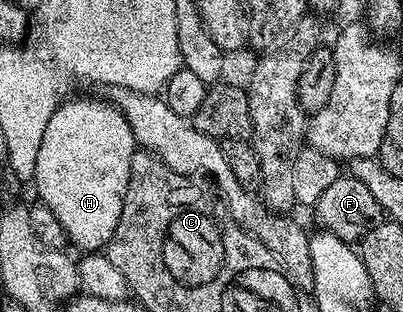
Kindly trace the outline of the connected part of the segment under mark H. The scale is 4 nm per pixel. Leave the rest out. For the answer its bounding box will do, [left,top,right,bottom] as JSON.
[33,99,137,254]

